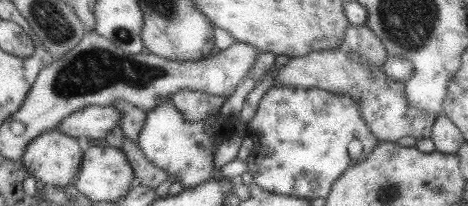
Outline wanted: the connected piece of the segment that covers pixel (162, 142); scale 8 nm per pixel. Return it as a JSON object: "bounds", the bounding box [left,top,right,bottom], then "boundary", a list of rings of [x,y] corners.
{"bounds":[136,99,234,190],"boundary":[[[163,99],[145,114],[136,146],[155,167],[160,167],[168,175],[176,175],[183,190],[209,179],[223,179],[219,170],[212,168],[212,157],[217,145],[234,133],[234,129],[231,119],[225,124],[217,115],[218,111],[201,120],[187,121],[168,99]]]}

